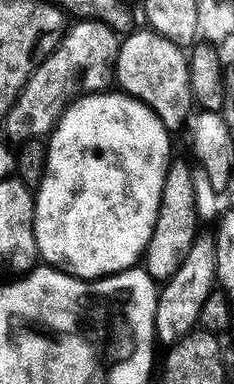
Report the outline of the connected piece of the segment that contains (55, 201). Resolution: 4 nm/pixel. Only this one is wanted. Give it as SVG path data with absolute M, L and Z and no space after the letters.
M120 90L97 91L92 95L84 95L74 100L53 129L47 140L47 166L45 176L35 189L33 202L33 229L37 243L37 255L46 265L52 266L62 272L70 272L81 280L95 280L102 276L113 276L116 272L127 271L134 267L144 257L147 242L151 242L151 234L155 230L155 218L159 214L159 202L163 194L163 182L167 178L169 161L170 129L163 126L163 122L143 102L126 96Z

